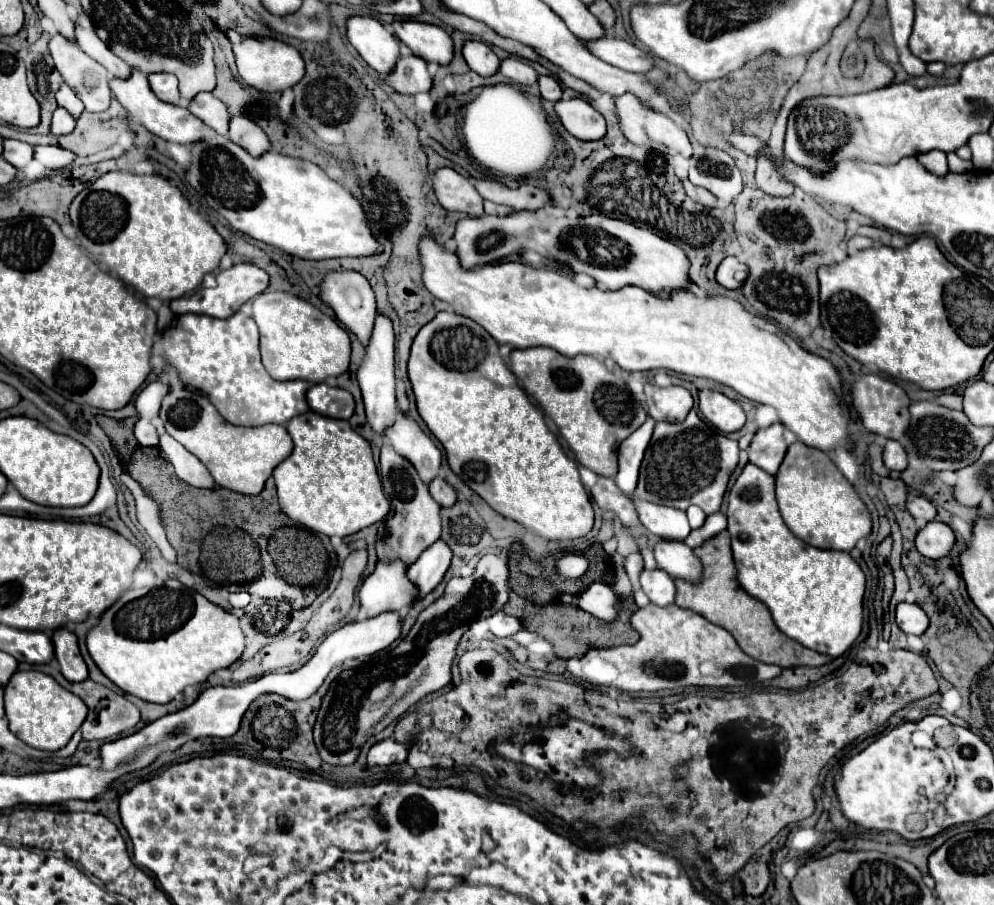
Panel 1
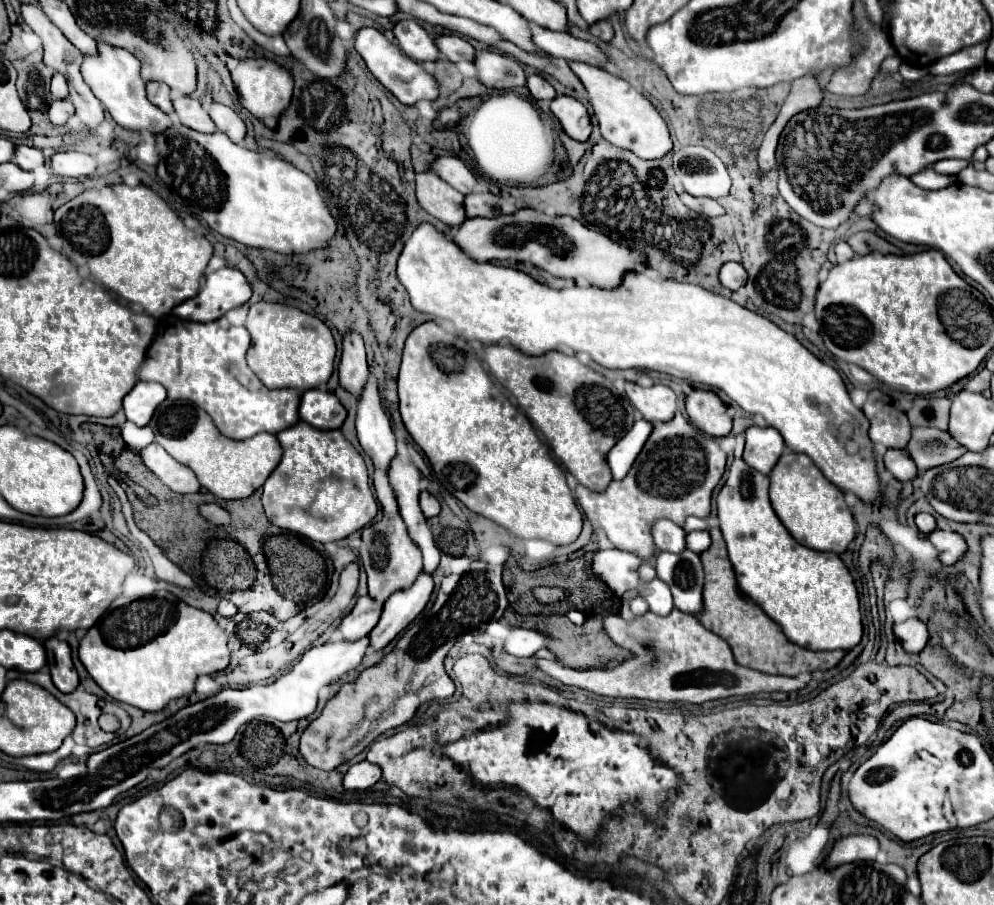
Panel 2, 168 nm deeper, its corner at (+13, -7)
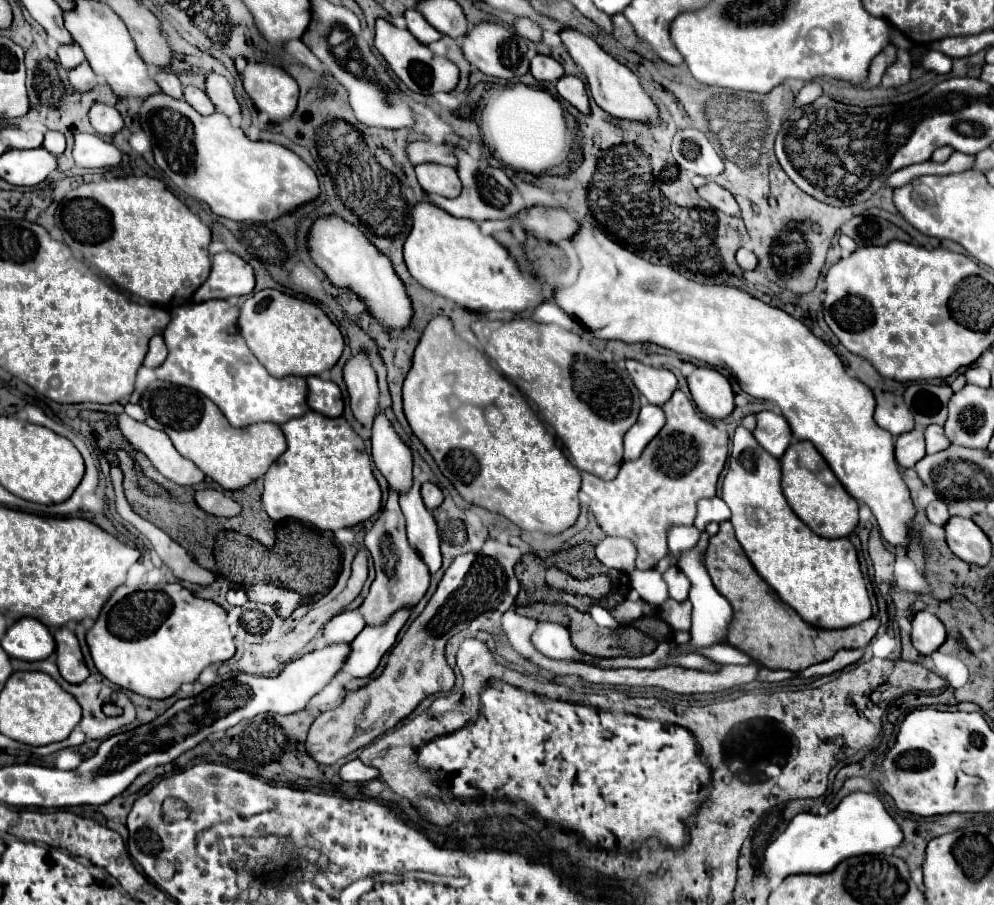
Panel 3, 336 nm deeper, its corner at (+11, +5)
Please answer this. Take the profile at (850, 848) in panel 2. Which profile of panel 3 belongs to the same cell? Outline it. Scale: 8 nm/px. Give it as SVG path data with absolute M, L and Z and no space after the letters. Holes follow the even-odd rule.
M852 792L826 816L800 812L792 818L788 828L766 846L760 872L776 888L792 874L826 874L836 864L852 856L882 854L902 844L904 834L900 824L888 814L884 802L874 792Z

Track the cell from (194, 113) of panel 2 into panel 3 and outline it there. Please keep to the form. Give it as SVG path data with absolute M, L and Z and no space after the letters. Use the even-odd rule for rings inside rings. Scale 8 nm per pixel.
M186 86L186 88L184 88L184 100L186 100L196 112L200 112L200 114L212 114L212 112L216 112L216 108L212 106L210 98L206 96L206 92L202 92L202 90L196 88L196 86Z

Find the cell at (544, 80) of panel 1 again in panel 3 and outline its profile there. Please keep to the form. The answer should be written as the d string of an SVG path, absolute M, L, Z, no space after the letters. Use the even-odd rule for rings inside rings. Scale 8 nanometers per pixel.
M536 54L530 62L530 72L536 80L542 80L542 82L550 82L550 80L558 80L564 76L564 68L560 62L556 62L554 58L550 56L542 56L542 54Z

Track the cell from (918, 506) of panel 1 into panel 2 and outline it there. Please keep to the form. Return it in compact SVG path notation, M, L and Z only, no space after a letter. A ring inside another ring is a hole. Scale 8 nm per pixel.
M922 512L922 514L916 514L914 522L916 522L918 530L924 532L924 534L930 534L930 532L936 528L936 520L934 520L930 514L924 514L924 512Z

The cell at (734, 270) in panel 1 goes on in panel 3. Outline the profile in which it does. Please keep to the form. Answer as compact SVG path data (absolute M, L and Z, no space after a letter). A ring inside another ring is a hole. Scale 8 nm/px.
M740 248L740 250L736 252L736 260L738 260L738 266L744 268L744 270L754 270L756 264L758 264L756 254L750 252L750 250L746 250L746 248Z

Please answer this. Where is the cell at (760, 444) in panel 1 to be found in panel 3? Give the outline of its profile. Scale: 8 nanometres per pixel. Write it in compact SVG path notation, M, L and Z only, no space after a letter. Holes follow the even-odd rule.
M760 412L756 414L756 418L758 418L758 426L754 430L754 436L758 444L764 450L768 450L772 456L780 458L792 440L792 430L788 422L784 420L784 416L774 412Z

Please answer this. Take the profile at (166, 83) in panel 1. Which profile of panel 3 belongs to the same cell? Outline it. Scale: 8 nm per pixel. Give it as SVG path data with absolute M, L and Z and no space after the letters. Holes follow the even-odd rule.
M158 70L154 80L158 82L160 90L172 98L182 98L182 84L178 80L178 76L170 70Z

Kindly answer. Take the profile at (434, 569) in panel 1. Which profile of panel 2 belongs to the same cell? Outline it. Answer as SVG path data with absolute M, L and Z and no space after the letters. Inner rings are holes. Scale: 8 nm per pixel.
M426 572L418 574L418 580L402 592L394 592L384 604L384 612L370 636L370 650L382 650L390 640L394 640L426 606L432 594L434 582Z

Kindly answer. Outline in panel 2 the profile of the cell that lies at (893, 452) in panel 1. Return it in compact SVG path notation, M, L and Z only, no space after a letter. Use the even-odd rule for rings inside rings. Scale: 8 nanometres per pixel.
M886 450L884 454L884 464L888 468L888 472L900 480L900 482L908 482L916 476L916 464L910 460L906 450Z

